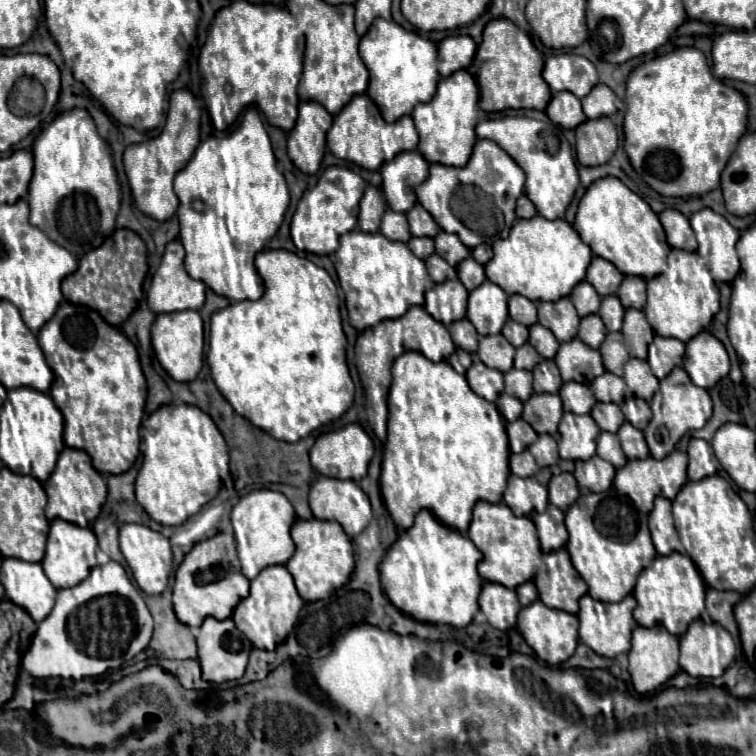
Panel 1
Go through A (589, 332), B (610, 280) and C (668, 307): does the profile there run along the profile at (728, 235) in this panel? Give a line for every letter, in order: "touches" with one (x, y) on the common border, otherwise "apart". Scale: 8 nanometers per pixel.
A: apart
B: apart
C: touches (707, 267)

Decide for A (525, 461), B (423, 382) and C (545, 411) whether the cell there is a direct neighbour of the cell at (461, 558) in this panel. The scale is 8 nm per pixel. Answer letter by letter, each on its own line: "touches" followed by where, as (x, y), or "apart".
A: apart
B: touches (437, 518)
C: apart

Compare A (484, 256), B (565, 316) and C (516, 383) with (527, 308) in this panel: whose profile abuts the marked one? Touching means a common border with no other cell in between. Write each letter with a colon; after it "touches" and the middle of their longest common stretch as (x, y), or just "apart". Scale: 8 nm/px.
A: apart
B: touches (537, 312)
C: apart

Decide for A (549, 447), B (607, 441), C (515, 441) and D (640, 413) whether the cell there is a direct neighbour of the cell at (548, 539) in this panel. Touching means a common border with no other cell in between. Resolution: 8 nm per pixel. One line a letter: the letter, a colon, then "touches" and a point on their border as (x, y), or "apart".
A: apart
B: apart
C: apart
D: apart

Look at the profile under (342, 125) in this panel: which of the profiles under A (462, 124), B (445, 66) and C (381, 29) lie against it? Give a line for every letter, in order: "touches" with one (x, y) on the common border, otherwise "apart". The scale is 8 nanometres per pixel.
A: touches (415, 130)
B: apart
C: touches (381, 113)

